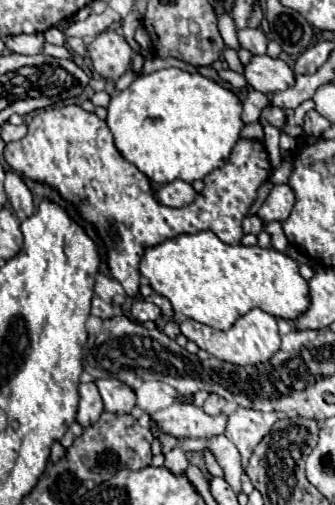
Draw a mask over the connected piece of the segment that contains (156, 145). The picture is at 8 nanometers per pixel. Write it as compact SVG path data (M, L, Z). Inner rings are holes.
M164 68L146 76L138 76L126 90L110 100L106 124L114 134L114 142L120 154L132 162L142 174L146 174L156 184L168 184L172 180L194 182L202 180L216 168L222 168L234 144L240 140L244 128L242 122L242 102L240 98L220 86L218 82L204 78L202 74L190 74L180 68Z

